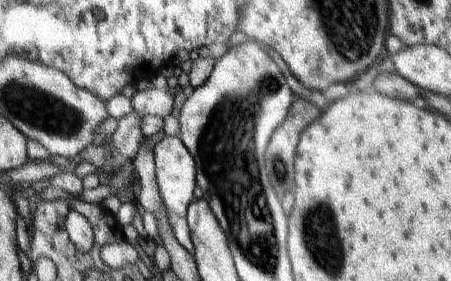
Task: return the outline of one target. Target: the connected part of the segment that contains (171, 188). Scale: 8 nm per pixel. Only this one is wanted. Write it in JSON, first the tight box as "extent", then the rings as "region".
{"extent":[154,135,197,256],"region":[[[165,135],[154,146],[154,165],[157,190],[159,190],[161,202],[165,206],[165,212],[167,212],[167,222],[171,226],[171,232],[173,232],[175,240],[193,256],[195,254],[195,247],[191,240],[191,233],[186,219],[188,206],[195,199],[193,196],[195,187],[197,186],[196,168],[193,157],[179,136]]]}

